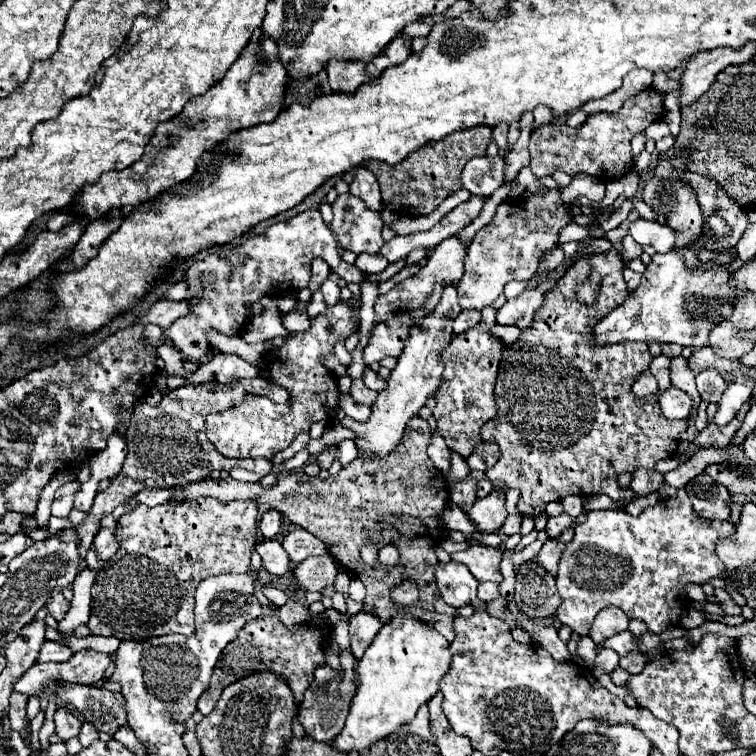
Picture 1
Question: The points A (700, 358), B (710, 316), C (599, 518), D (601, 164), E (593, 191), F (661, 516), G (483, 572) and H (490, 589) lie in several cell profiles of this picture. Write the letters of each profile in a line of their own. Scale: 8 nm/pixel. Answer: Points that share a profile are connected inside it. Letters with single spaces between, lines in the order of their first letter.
A
B
C F
D
E
G
H

